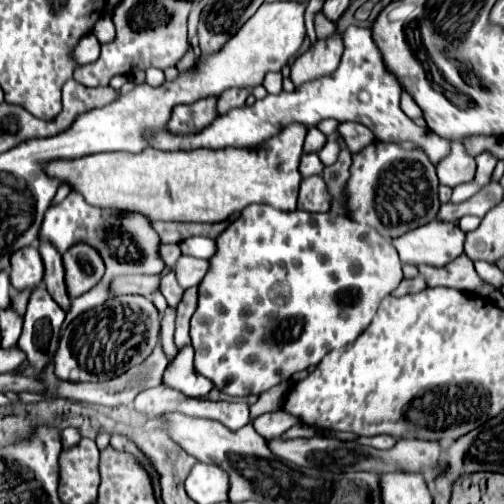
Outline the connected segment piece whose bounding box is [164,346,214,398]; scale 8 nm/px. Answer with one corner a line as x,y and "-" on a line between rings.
186,346
176,354
172,366
168,366
164,372
164,384
180,390
190,398
204,398
214,388
208,378
196,374
192,346

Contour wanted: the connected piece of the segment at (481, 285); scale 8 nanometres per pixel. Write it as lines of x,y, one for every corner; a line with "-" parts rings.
460,254
454,262
442,266
442,268
434,268
428,264
420,264
418,266
420,274
426,278
428,286
448,286
448,288
456,288
462,292
470,292
470,294
480,294
484,298
488,298
492,292
496,292
496,288
488,282
484,282
476,270
472,260
466,254

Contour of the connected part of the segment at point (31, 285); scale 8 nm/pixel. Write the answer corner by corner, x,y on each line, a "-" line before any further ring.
26,246
10,258
10,284
16,290
36,290
44,278
44,264
36,246

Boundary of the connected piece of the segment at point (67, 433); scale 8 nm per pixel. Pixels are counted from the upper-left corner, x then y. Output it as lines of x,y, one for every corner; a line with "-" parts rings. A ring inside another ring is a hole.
69,427
61,432
61,442
64,449
75,446
81,439
78,429

